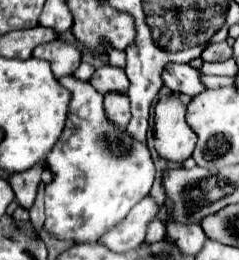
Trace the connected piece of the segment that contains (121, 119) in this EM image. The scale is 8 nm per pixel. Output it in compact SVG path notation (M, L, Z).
M105 94L105 116L109 118L109 122L113 122L113 126L125 130L131 118L127 94Z

